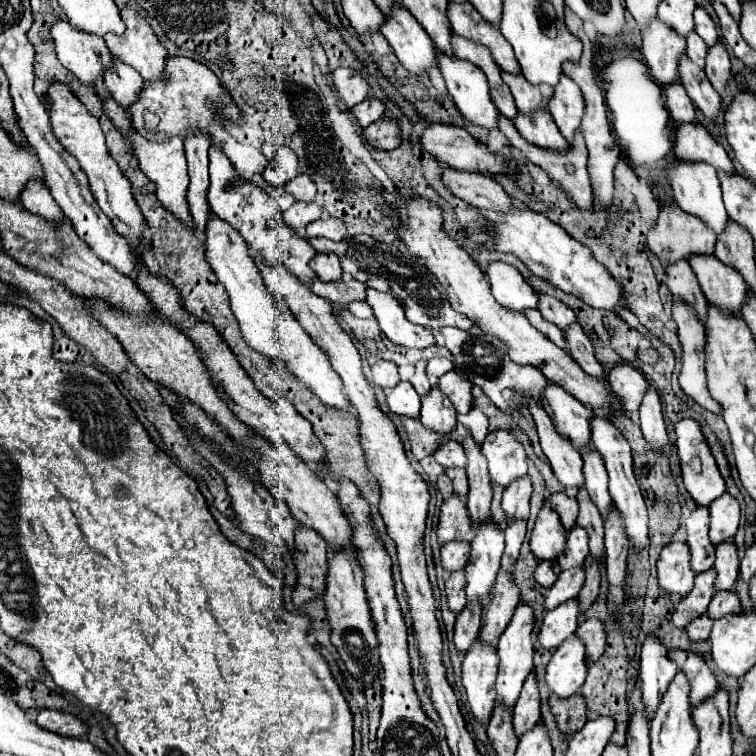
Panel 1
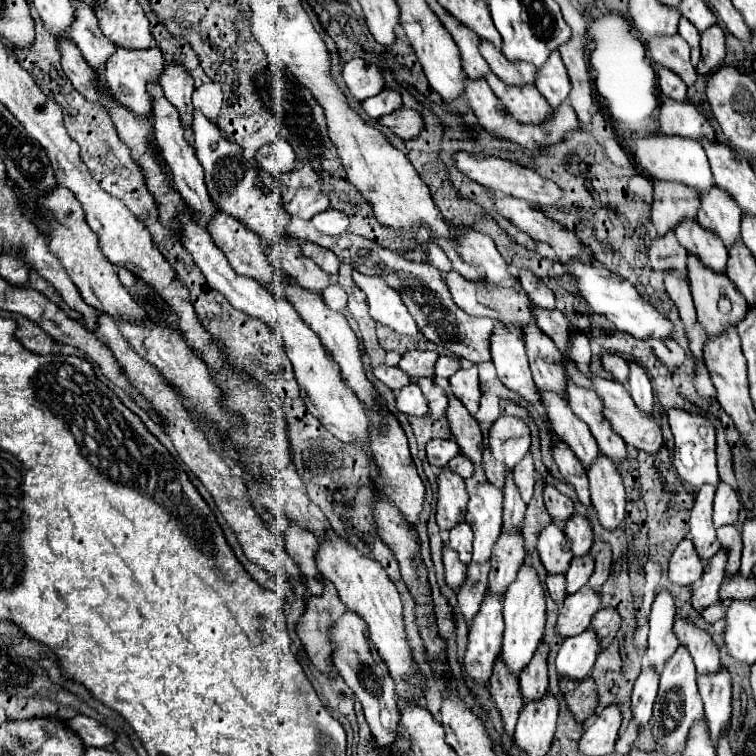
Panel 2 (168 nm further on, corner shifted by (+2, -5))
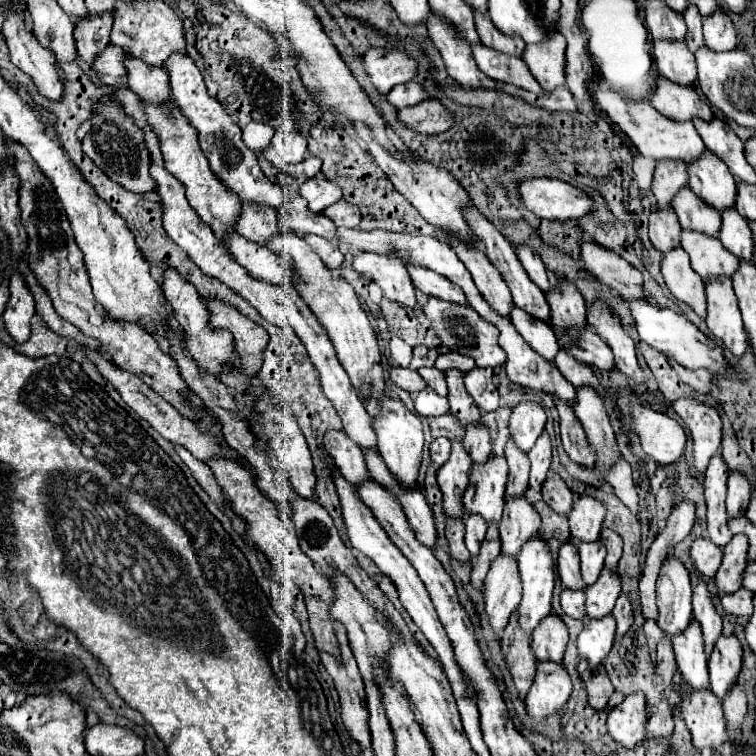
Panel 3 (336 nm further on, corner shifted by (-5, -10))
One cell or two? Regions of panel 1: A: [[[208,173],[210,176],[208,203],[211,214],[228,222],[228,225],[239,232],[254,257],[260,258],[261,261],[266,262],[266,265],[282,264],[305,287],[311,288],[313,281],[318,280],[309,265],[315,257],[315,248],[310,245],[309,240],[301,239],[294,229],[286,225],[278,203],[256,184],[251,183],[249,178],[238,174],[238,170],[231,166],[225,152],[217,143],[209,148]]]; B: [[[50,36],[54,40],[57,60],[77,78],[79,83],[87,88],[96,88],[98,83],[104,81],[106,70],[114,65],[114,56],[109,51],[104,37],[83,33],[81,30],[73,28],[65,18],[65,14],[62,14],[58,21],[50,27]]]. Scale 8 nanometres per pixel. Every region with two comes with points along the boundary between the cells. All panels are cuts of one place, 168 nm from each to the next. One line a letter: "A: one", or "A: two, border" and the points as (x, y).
A: one
B: one

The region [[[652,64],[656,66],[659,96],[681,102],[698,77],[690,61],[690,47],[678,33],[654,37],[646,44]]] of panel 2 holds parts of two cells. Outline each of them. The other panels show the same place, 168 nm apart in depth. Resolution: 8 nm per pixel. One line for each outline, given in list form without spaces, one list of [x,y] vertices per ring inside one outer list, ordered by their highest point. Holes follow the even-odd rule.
[[[678,33],[672,36],[654,37],[646,44],[654,66],[664,66],[676,72],[688,88],[693,88],[698,77],[696,67],[690,61],[690,47]]]
[[[658,65],[656,66],[656,76],[659,96],[673,98],[673,100],[678,102],[688,100],[688,96],[685,96],[685,94],[690,92],[690,88],[685,85],[683,79],[676,72]]]

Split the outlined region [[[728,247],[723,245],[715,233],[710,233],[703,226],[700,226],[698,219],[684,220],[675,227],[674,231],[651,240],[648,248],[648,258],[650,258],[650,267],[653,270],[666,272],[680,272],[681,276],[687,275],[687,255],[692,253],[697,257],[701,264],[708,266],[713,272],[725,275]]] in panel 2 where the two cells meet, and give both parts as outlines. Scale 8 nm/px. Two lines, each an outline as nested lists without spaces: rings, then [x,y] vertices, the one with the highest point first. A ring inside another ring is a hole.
[[[697,218],[682,221],[675,227],[674,233],[687,253],[692,253],[713,272],[725,275],[729,248],[723,245],[715,233],[703,229]]]
[[[674,231],[651,240],[648,248],[650,267],[653,270],[666,272],[680,272],[687,275],[687,250],[680,246]]]

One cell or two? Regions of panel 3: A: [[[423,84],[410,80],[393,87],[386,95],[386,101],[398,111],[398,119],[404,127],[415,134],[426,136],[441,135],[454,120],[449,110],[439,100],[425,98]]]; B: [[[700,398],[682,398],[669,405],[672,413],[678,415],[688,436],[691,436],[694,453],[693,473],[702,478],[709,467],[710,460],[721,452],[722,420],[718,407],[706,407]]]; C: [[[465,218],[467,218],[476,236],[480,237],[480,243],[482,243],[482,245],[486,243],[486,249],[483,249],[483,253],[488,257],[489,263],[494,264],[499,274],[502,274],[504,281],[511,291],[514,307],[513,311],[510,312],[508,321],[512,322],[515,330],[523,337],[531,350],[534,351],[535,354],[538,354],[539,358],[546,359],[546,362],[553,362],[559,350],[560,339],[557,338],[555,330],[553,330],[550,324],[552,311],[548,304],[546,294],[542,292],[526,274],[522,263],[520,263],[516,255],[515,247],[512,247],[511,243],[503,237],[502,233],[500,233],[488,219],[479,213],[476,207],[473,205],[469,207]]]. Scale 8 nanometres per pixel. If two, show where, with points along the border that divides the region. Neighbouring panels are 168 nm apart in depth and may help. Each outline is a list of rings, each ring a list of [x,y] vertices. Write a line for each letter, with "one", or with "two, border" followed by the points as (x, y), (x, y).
A: two, border (425, 99), (414, 106), (407, 106), (398, 111)
B: one
C: two, border (514, 306), (518, 306), (543, 322), (549, 323)

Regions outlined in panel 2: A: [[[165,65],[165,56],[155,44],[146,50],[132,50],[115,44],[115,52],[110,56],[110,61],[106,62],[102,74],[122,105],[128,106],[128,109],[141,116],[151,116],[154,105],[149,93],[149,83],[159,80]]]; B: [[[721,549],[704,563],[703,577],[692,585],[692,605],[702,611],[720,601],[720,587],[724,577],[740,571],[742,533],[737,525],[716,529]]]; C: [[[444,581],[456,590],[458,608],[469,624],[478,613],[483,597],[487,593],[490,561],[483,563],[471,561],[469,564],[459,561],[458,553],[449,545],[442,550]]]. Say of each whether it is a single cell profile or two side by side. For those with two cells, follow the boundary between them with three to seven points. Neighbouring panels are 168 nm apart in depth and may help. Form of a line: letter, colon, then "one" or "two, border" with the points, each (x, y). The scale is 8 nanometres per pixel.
A: one
B: two, border (721, 547), (727, 550), (725, 565), (725, 573), (727, 575)
C: two, border (466, 564), (466, 578), (458, 588), (458, 591)

